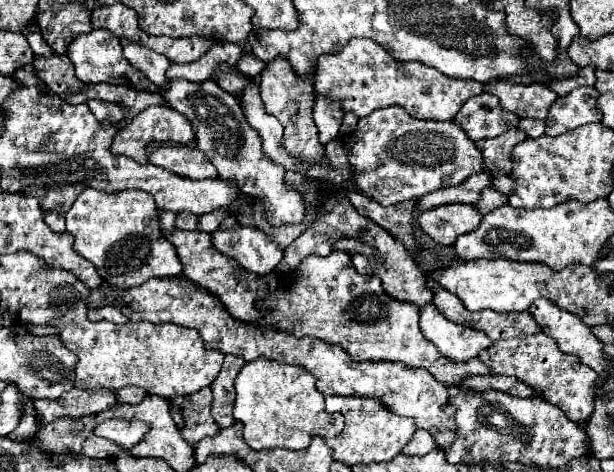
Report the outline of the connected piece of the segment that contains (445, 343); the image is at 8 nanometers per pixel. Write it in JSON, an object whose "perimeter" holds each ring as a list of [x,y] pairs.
{"perimeter":[[[426,303],[420,309],[420,325],[422,325],[422,333],[438,347],[442,355],[446,355],[452,361],[472,359],[482,349],[492,345],[486,333],[452,323],[450,319],[442,317],[438,307],[432,303]]]}

